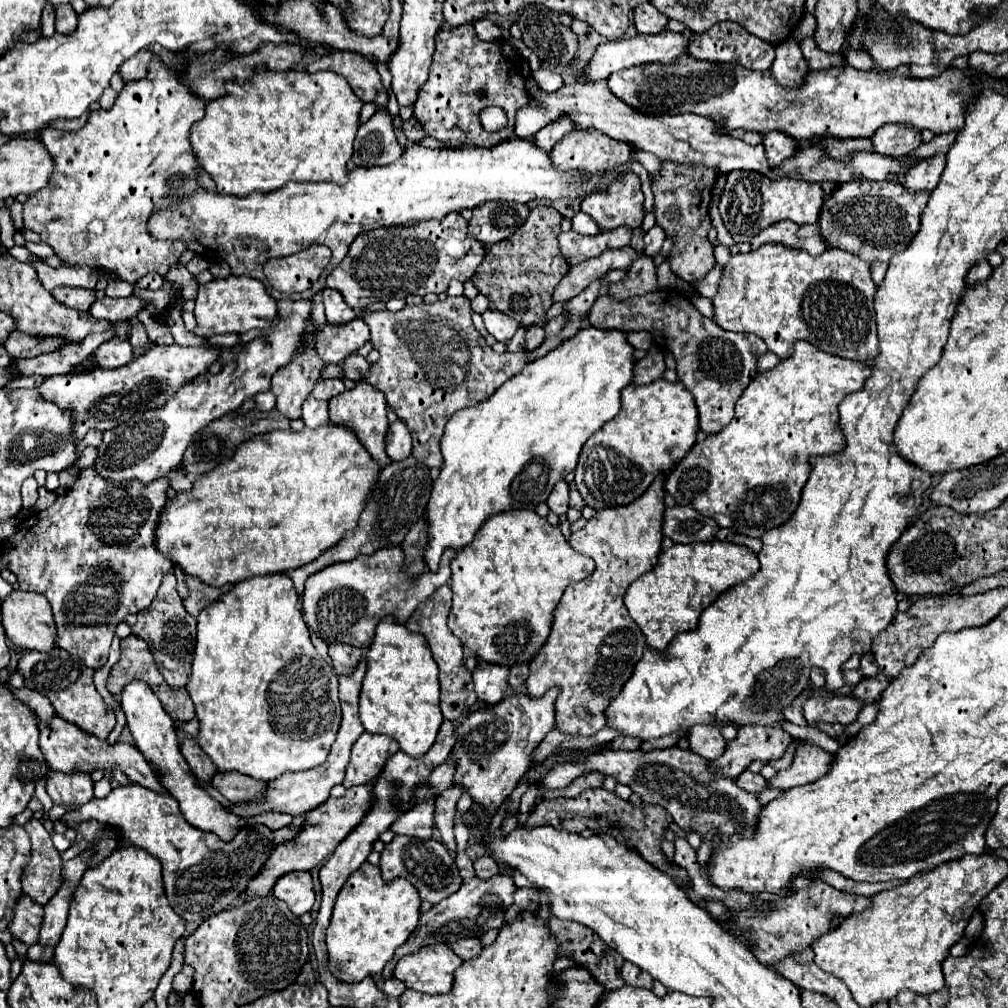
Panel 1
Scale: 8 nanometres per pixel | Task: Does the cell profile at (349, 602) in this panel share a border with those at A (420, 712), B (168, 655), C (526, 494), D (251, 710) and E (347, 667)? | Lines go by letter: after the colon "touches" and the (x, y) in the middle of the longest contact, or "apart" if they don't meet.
A: touches (379, 622)
B: apart
C: touches (440, 559)
D: touches (302, 614)
E: touches (348, 644)

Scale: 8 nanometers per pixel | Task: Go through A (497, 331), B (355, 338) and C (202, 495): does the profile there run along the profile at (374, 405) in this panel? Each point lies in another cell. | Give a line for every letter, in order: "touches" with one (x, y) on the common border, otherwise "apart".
A: apart
B: apart
C: touches (359, 442)

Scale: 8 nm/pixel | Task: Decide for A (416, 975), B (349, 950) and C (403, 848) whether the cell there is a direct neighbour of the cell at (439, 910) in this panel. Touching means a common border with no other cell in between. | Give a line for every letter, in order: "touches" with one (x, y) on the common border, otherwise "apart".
A: touches (416, 951)
B: touches (401, 945)
C: touches (449, 895)

